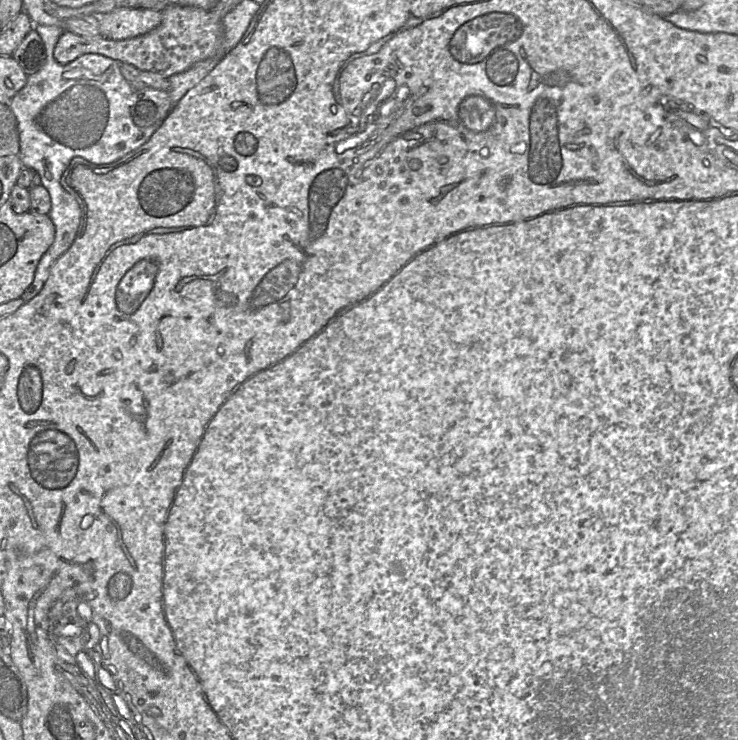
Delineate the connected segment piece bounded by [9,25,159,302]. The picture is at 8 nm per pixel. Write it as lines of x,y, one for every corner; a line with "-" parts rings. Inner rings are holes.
34,25
34,28
41,39
42,37
44,39
46,62
37,73
27,77
26,85
11,99
9,105
17,120
20,160
24,168
38,172
41,185
49,192
51,210
48,216
55,226
55,238
53,244
39,261
33,282
21,296
24,302
34,298
42,290
52,265
72,245
81,222
79,202
62,186
61,176
66,168
75,169
70,167
71,160
74,157
81,157
97,166
114,164
124,155
144,145
159,128
159,125
142,128
133,122
131,108
134,89
121,74
120,64
122,62
117,62
101,54
87,53
68,64
60,64
54,58
54,49
64,30
59,26
49,25
39,25
39,27

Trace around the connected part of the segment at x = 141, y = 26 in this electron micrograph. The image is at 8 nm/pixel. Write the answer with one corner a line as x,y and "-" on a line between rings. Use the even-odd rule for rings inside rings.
120,8
98,15
100,35
112,40
134,38
156,28
162,11
145,8

